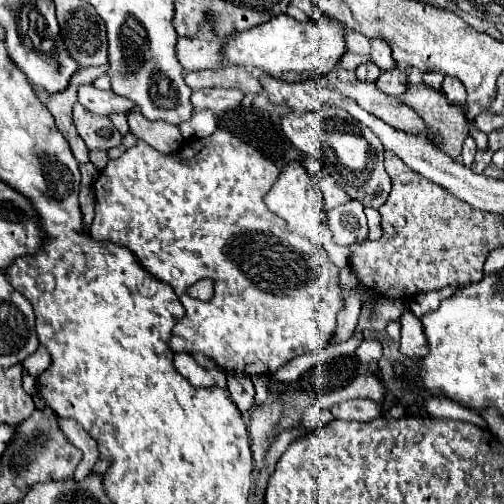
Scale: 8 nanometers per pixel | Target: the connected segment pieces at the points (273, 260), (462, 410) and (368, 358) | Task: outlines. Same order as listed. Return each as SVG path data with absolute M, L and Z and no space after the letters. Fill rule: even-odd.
M215 130L209 138L193 138L193 140L185 142L183 148L177 150L177 152L173 152L173 154L161 154L155 148L151 148L147 142L139 140L121 158L109 160L109 164L105 166L105 170L101 170L99 176L97 174L99 172L97 172L97 168L91 162L85 164L85 166L81 166L81 176L83 176L81 184L85 184L85 186L93 184L93 192L95 192L95 200L97 200L97 204L95 204L95 220L93 220L93 224L89 228L89 236L93 240L97 240L97 242L109 240L109 242L113 242L117 246L123 246L123 248L131 250L131 254L137 258L137 262L153 278L169 284L175 290L177 298L181 300L181 304L185 308L185 316L177 322L177 326L173 326L173 334L169 338L169 346L171 346L173 352L187 352L187 354L201 352L205 356L213 358L217 362L217 366L223 368L225 372L241 372L241 374L249 374L249 376L271 374L271 372L279 370L283 364L287 364L289 360L293 360L295 356L301 356L301 354L316 353L319 355L320 362L330 362L335 357L341 355L341 353L331 353L333 349L329 349L328 347L329 336L335 330L335 316L341 310L341 306L345 306L345 302L343 302L343 290L339 286L339 268L329 260L329 256L327 256L327 252L324 249L326 239L333 240L333 232L329 228L331 227L329 226L329 212L327 212L327 220L325 220L329 234L325 232L325 236L309 236L309 238L305 234L293 234L287 228L287 222L283 218L279 218L277 214L273 214L265 206L265 202L263 202L263 194L277 180L279 168L269 158L265 158L259 150L255 150L249 144L245 144L243 140L239 140L237 136L233 136L227 130ZM201 278L213 278L215 280L215 298L211 302L199 302L199 300L193 300L193 298L189 298L185 294L185 288L191 286L191 284L195 284Z
M429 398L429 400L425 400L425 408L435 418L463 420L463 422L471 422L481 428L487 428L485 420L475 410L469 410L465 406L457 406L457 402L449 402L449 398Z
M363 340L361 346L357 348L357 358L361 364L377 362L381 358L381 344L375 340Z

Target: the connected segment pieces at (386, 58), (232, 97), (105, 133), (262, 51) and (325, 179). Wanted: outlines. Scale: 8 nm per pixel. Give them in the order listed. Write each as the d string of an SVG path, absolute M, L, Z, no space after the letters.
M371 40L371 60L381 68L381 70L391 70L395 68L395 60L391 56L391 48L387 42L381 40Z
M209 88L209 90L197 90L191 96L191 104L201 110L207 108L215 114L227 112L235 106L239 106L239 102L243 100L245 94L241 94L241 90L229 90L229 88Z
M75 104L73 108L73 122L89 150L95 150L95 148L109 150L121 144L121 134L113 126L113 122L107 116L99 116L85 110L81 104Z
M281 14L261 26L231 36L223 54L227 58L227 64L249 64L279 80L301 82L305 78L331 72L339 64L341 56L345 54L345 28L337 20L331 20L327 16L297 22L295 18Z
M326 169L317 174L317 186L319 186L319 190L321 190L321 194L323 194L323 202L325 202L325 210L331 210L331 208L335 208L335 206L339 206L339 204L345 204L345 202L349 202L351 198L345 194L345 190L341 190L339 186L337 186L337 182L335 182L335 178L328 174Z

